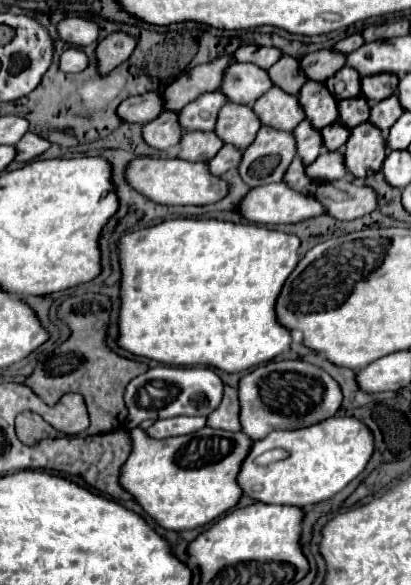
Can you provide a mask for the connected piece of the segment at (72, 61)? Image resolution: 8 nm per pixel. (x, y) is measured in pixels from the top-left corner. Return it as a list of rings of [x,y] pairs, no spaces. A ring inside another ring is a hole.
[[[73,46],[73,48],[67,48],[61,54],[59,68],[63,72],[83,72],[87,66],[89,66],[89,58],[87,58],[87,54],[81,48]]]

